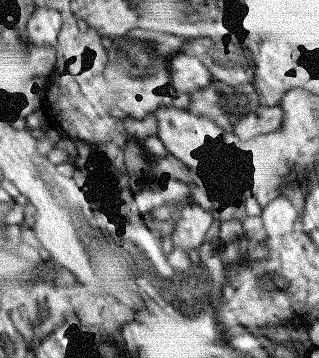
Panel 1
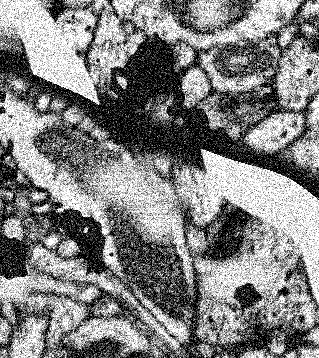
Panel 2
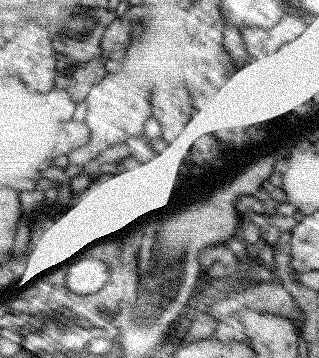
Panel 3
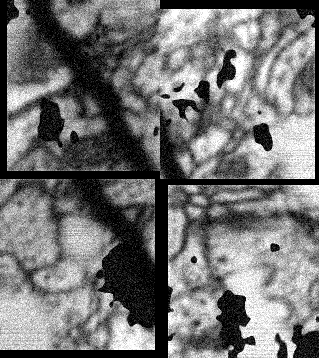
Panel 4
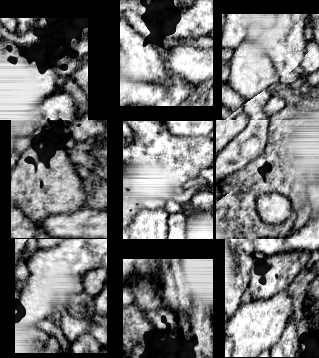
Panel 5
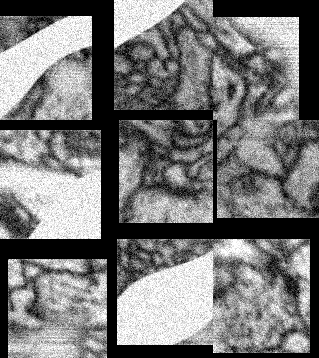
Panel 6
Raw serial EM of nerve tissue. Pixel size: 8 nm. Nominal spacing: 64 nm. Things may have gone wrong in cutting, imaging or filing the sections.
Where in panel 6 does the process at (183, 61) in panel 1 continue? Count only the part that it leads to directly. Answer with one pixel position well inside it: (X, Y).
(15, 139)

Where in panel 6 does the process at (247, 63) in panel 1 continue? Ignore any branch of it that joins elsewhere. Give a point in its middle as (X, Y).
(93, 154)

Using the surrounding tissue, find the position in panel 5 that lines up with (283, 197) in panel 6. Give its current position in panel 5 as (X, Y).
(155, 61)

